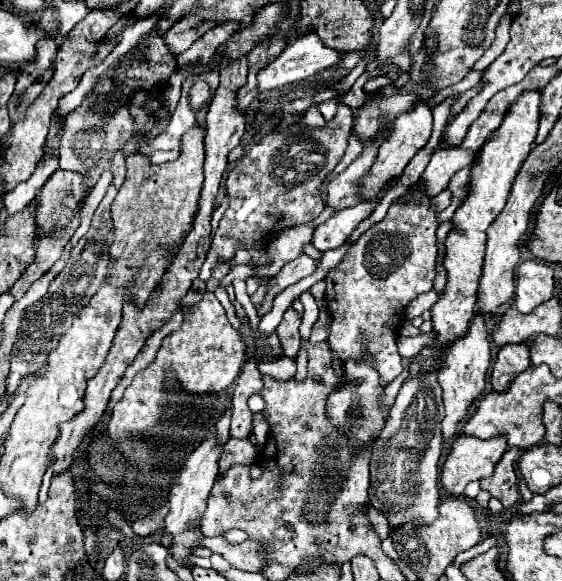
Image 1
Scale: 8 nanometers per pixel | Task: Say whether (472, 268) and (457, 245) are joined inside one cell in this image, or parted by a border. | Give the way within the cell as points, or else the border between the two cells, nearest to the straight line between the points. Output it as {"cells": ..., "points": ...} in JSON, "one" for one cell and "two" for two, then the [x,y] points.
{"cells":"one","points":[[459,259]]}

